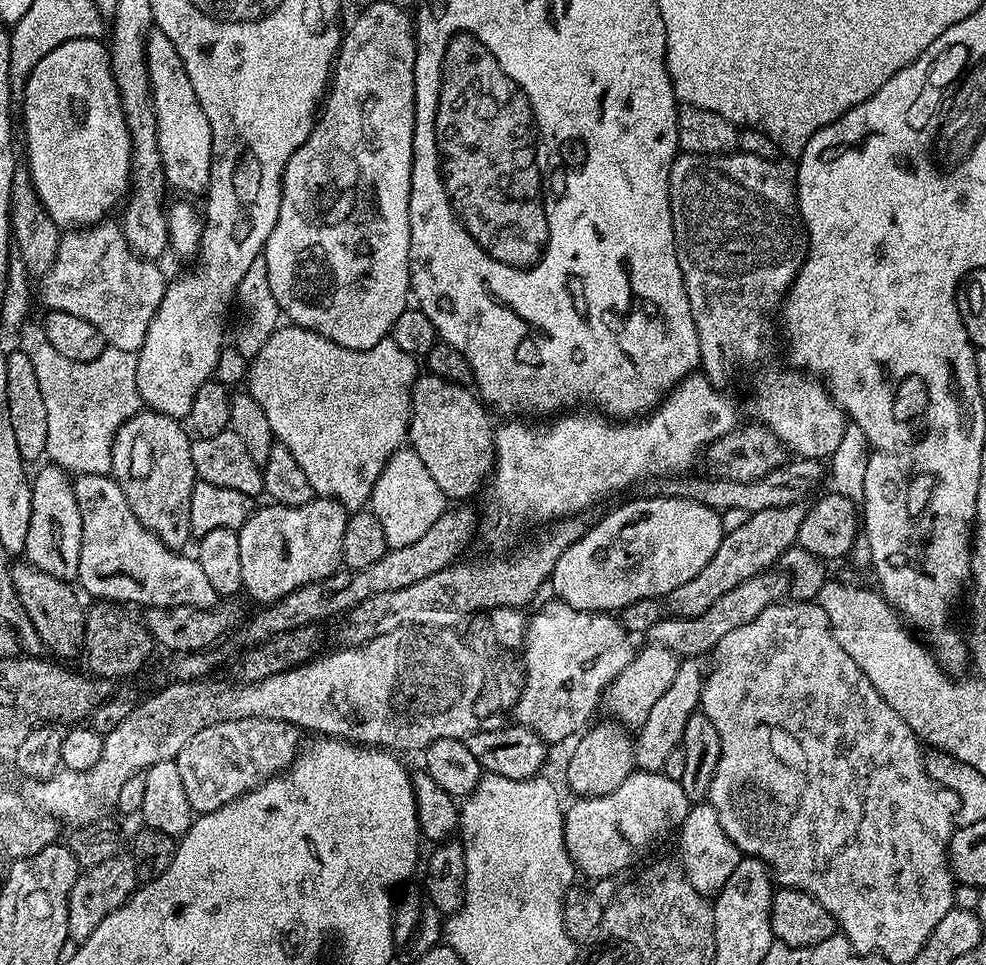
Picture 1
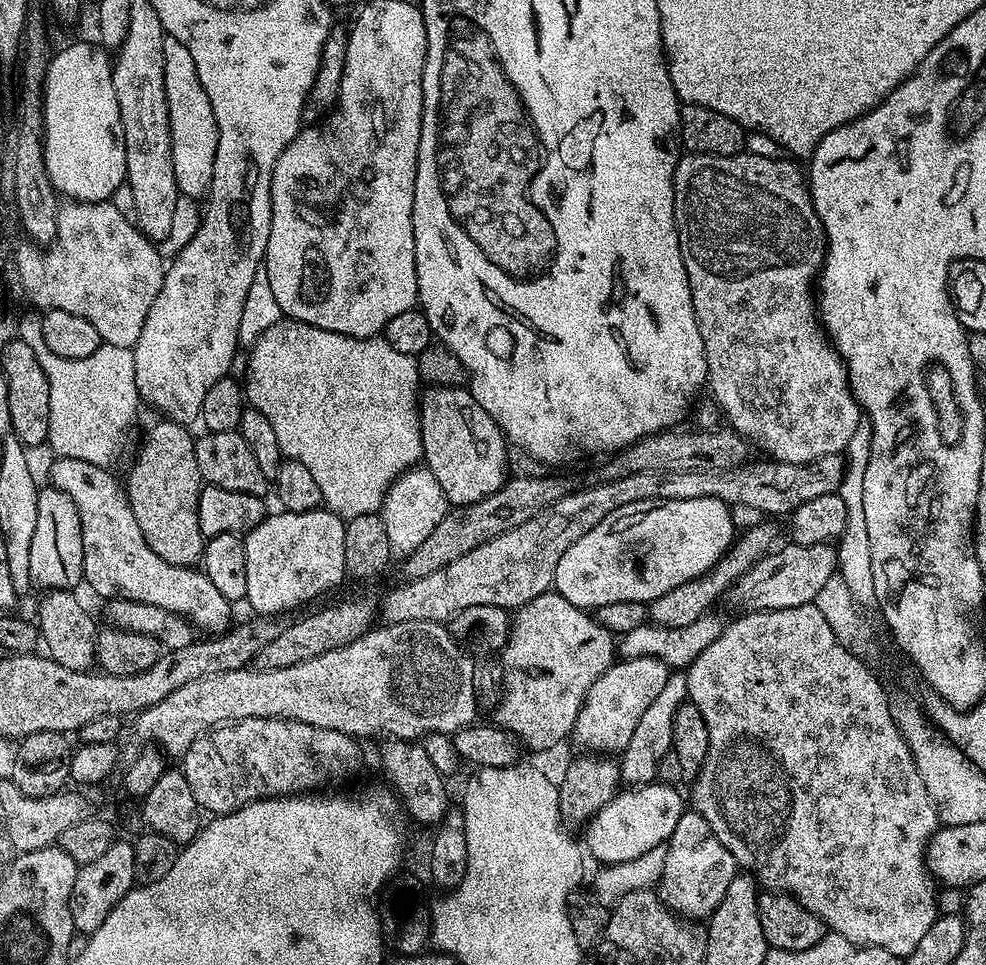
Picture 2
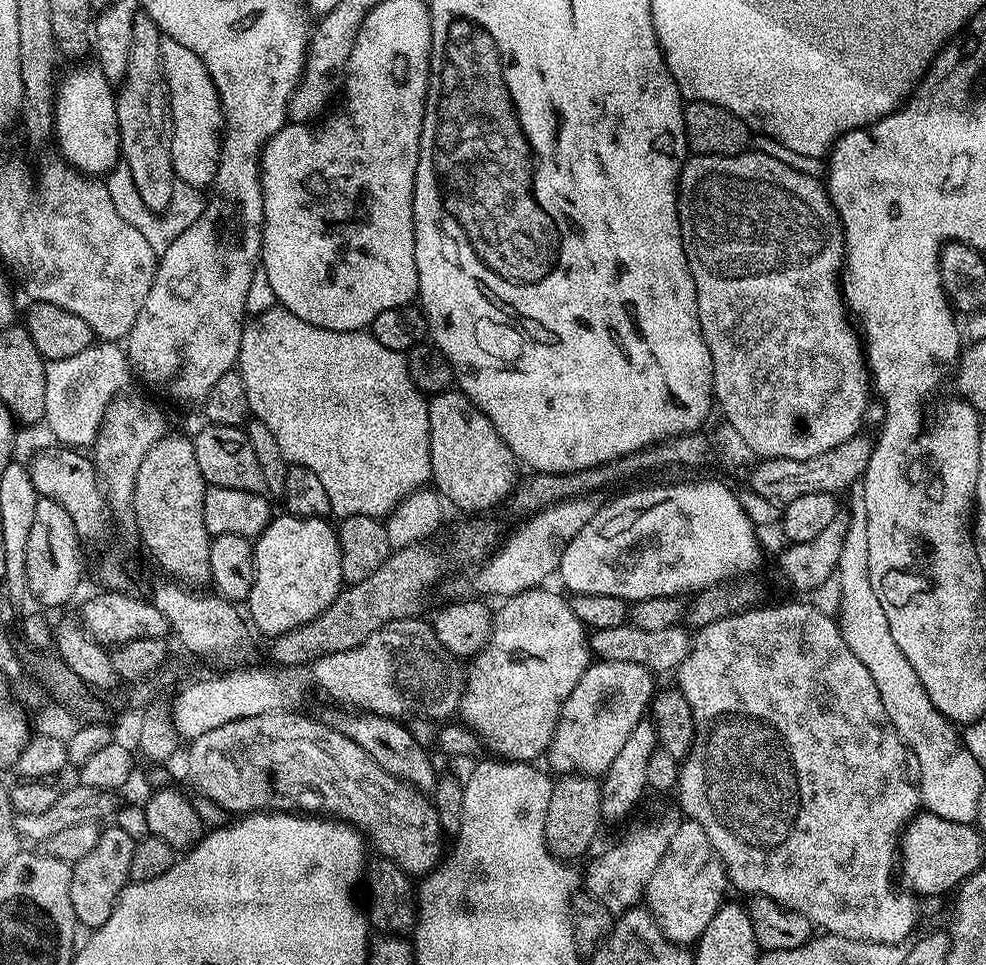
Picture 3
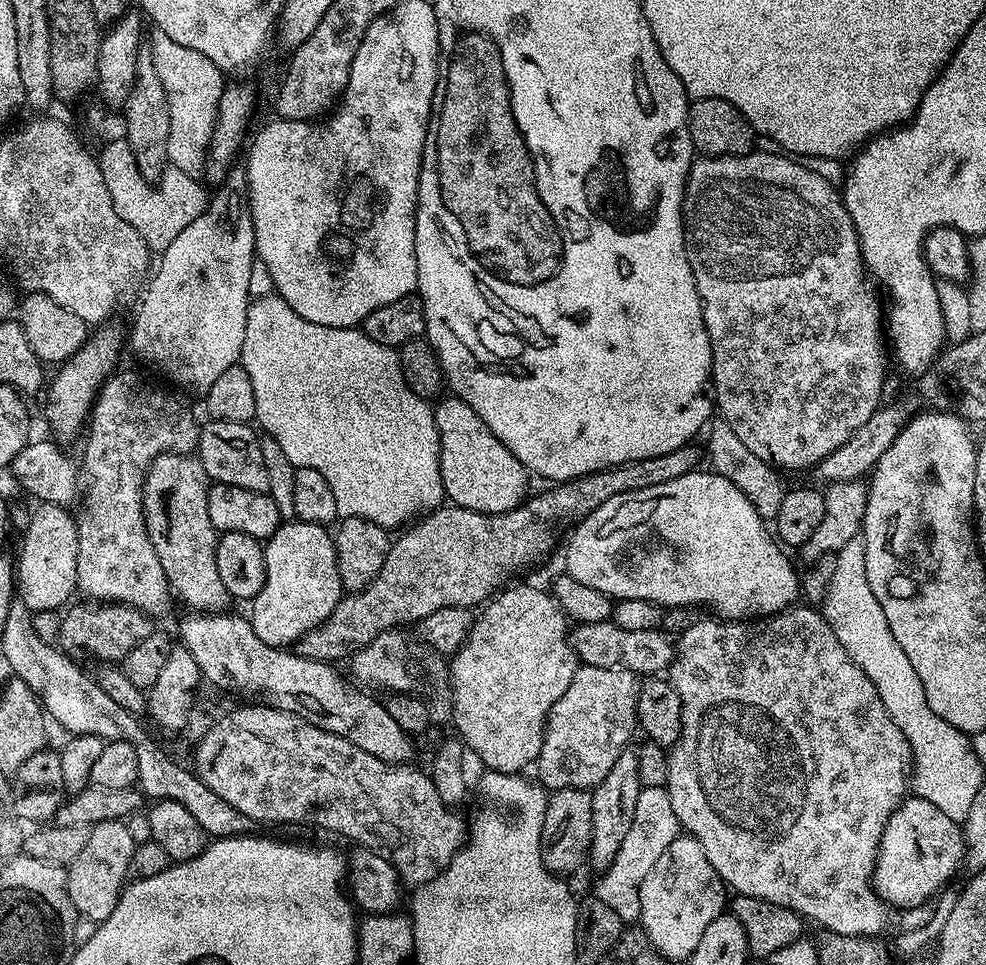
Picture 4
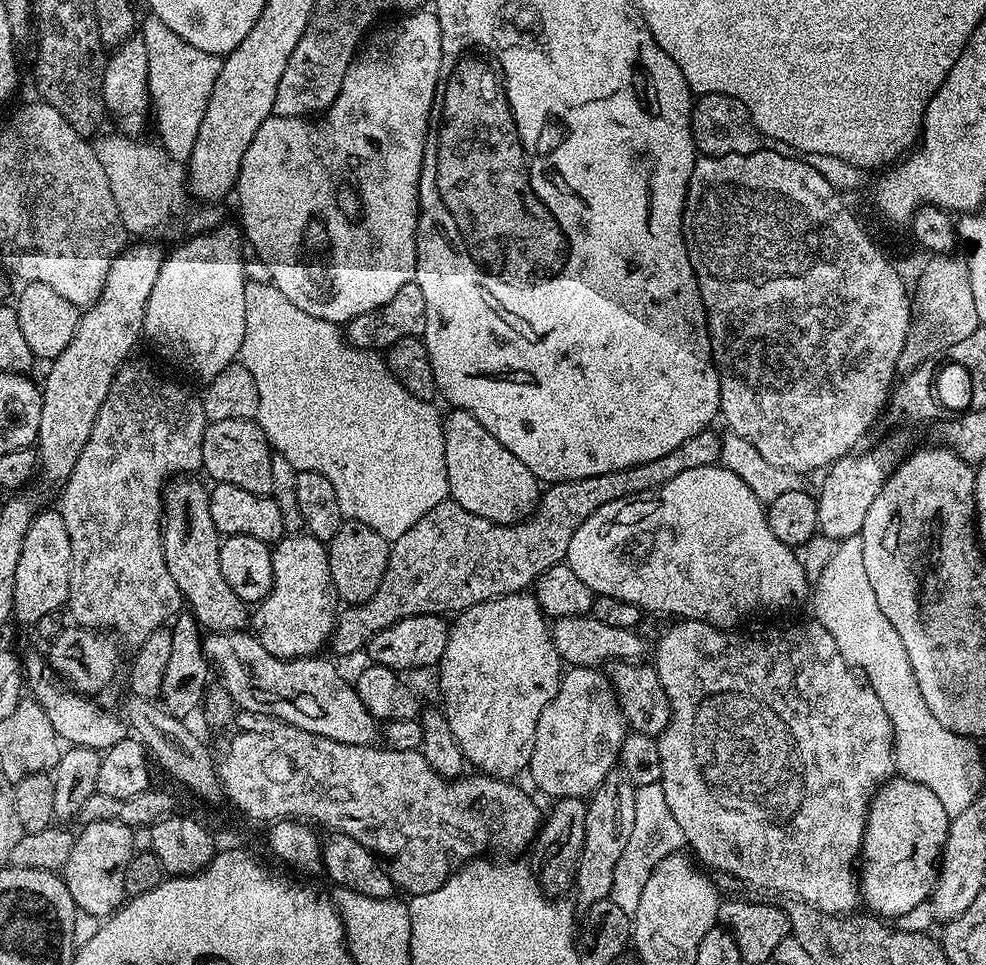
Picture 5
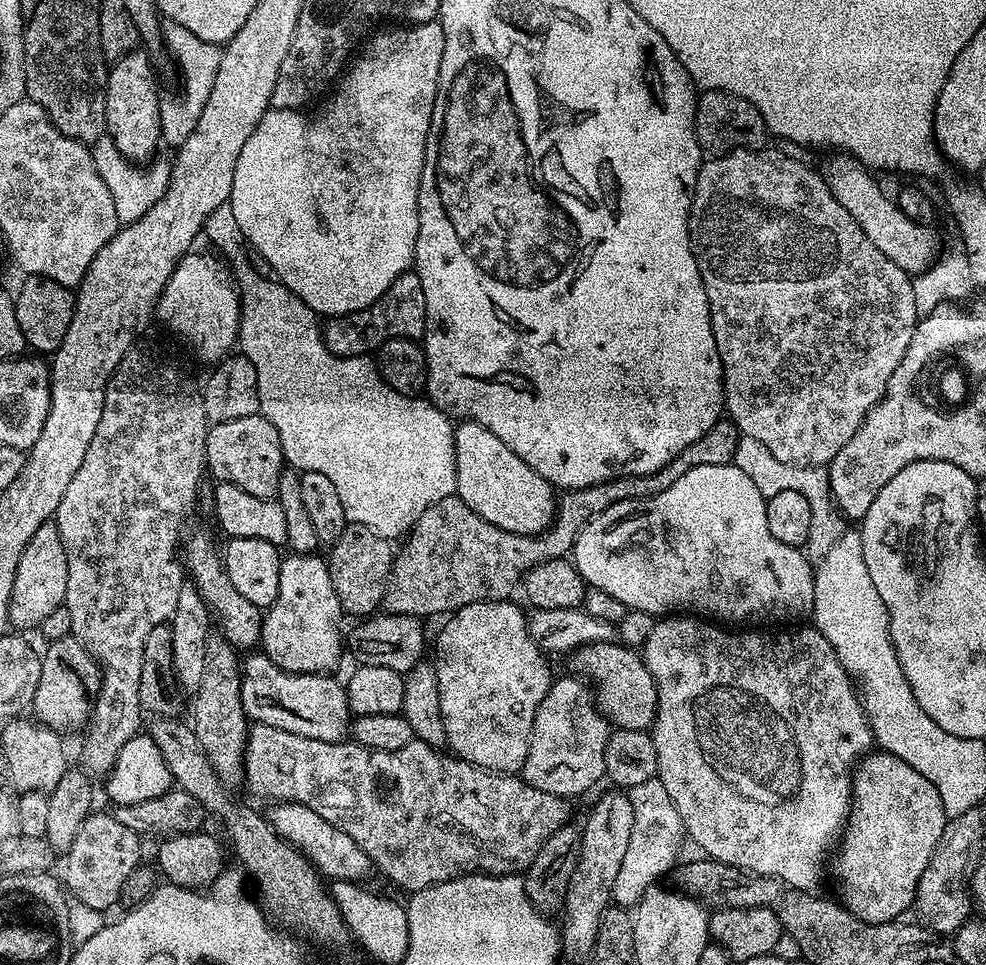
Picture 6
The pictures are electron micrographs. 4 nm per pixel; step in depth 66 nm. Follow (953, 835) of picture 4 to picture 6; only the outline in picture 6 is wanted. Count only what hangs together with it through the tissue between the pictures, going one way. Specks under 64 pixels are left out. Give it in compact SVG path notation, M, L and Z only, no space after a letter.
M873 750L859 761L858 767L855 769L852 778L852 810L848 813L848 822L842 833L842 839L838 845L838 855L836 860L836 880L840 883L839 903L843 904L849 912L853 912L858 918L862 918L862 922L870 922L871 924L891 924L899 921L900 916L907 908L913 907L916 898L916 887L922 878L922 874L926 870L926 866L930 862L930 858L934 854L934 850L938 846L938 842L942 838L942 830L946 823L944 807L942 806L942 798L938 798L938 790L934 786L934 782L929 782L927 778L922 778L922 774L918 774L918 770L914 770L912 766L906 766L906 762L902 762L902 758L898 758L894 754L883 750Z

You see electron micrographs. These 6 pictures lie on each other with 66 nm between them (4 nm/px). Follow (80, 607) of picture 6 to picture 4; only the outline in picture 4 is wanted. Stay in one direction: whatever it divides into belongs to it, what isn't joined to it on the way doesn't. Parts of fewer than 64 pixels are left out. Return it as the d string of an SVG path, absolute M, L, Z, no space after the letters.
M123 370L117 371L109 376L108 381L100 390L100 395L96 397L96 402L92 406L90 423L86 428L88 441L84 444L84 460L82 459L82 505L84 509L76 516L76 530L78 532L78 558L76 559L76 586L79 595L89 596L92 602L107 602L109 604L123 604L127 607L137 609L149 618L157 618L174 604L174 593L168 586L168 579L162 570L162 562L158 562L158 554L154 554L154 546L148 537L146 522L144 521L144 479L148 473L148 467L156 461L162 454L167 452L179 452L181 454L192 454L197 451L200 443L201 425L196 424L196 420L175 400L172 396L167 396L164 392L159 392L156 388L151 388L144 380L139 380L136 376L131 376Z

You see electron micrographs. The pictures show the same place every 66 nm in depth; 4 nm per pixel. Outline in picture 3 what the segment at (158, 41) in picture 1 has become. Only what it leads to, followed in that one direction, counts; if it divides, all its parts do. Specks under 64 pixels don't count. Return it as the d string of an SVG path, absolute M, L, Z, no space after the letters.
M162 35L162 66L168 87L168 105L172 111L172 161L174 174L179 183L207 189L215 181L222 129L224 127L224 111L220 105L220 95L198 54L194 50L182 46L182 42L174 42L174 38Z

